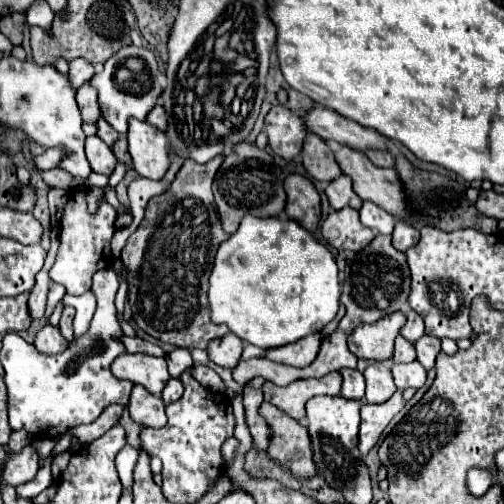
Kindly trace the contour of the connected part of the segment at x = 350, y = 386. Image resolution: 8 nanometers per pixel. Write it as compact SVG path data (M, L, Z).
M339 369L339 373L343 377L341 395L347 399L363 399L363 395L365 395L363 373L357 369Z

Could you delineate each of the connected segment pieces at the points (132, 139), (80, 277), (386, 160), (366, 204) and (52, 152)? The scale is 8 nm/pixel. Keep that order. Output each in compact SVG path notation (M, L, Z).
M129 119L129 153L133 157L133 169L147 179L159 181L169 167L169 151L167 137L157 127Z
M71 191L65 207L63 207L63 219L61 219L61 231L59 231L59 251L55 265L49 271L49 277L55 283L61 283L69 295L83 295L89 291L89 283L95 271L111 267L113 255L111 255L111 237L115 233L115 217L117 211L103 199L95 213L87 209L87 197L85 193Z
M365 151L365 155L377 167L389 167L389 169L395 167L395 159L393 159L393 155L389 151Z
M363 201L359 215L361 215L361 223L365 227L371 227L375 233L383 233L383 235L389 235L397 221L393 215L389 215L385 209L381 209L379 205L375 205L371 201Z
M47 149L43 155L39 155L39 157L35 159L35 163L37 163L37 167L39 167L41 171L49 171L49 169L57 167L59 161L61 161L61 151L59 151L59 149Z

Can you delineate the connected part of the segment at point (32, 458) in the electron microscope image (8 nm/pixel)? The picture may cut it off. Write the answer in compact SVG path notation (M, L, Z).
M27 445L7 461L1 479L5 485L17 487L17 485L31 481L35 477L37 469L39 469L39 455L31 445Z

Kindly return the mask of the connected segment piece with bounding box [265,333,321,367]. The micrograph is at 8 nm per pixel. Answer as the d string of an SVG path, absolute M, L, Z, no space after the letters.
M321 333L309 335L309 339L301 339L297 343L289 343L285 347L273 347L265 351L265 359L293 365L293 367L307 367L317 357L321 345Z

